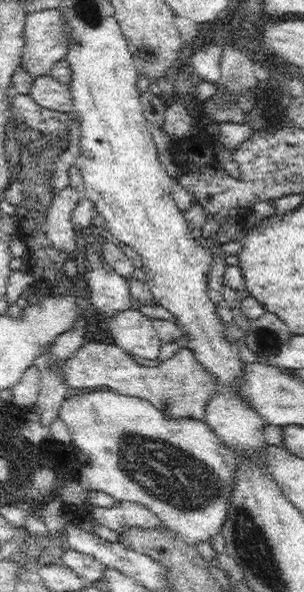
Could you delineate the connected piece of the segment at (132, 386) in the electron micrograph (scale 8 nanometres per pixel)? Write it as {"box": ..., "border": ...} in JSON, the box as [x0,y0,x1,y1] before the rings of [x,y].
{"box":[64,343,214,422],"border":[[[86,343],[79,352],[66,362],[64,371],[69,387],[75,390],[100,390],[139,398],[153,405],[163,419],[177,421],[191,419],[204,422],[207,398],[213,394],[214,381],[193,359],[189,349],[180,348],[170,359],[158,366],[143,366],[134,361],[121,344]]]}

